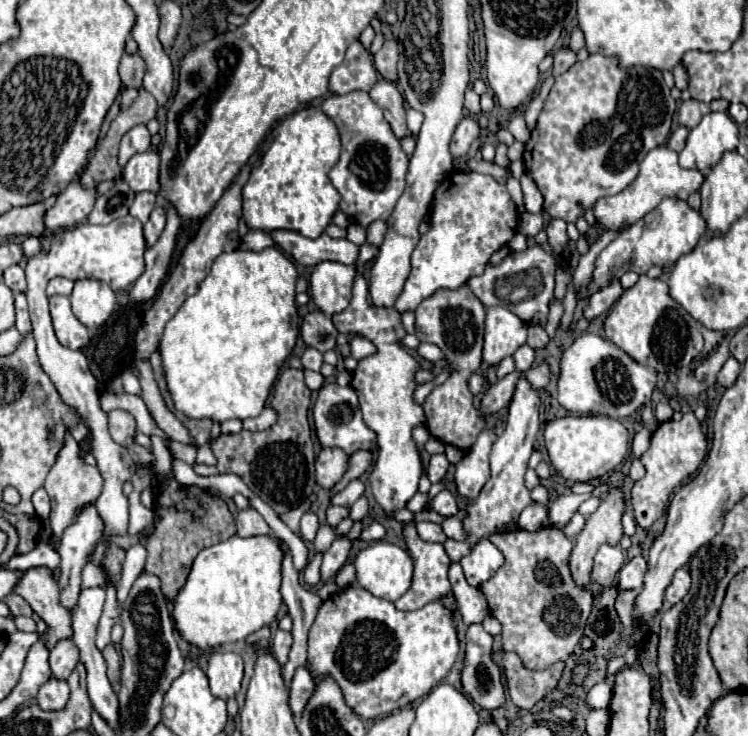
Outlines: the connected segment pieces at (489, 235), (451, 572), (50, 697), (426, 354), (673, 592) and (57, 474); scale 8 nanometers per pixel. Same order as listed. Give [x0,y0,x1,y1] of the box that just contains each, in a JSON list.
[[394,172,518,313],[448,562,488,626],[36,678,68,710],[418,344,444,362],[666,568,690,604],[44,432,102,548]]

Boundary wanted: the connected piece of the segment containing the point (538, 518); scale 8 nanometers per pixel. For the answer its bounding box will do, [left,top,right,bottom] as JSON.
[518,502,550,532]

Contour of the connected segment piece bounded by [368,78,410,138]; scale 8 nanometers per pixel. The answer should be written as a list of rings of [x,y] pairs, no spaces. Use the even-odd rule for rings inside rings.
[[[380,78],[372,88],[370,88],[370,98],[384,110],[384,118],[388,120],[388,124],[392,126],[394,134],[398,138],[410,136],[408,128],[406,128],[406,112],[404,112],[404,98],[398,92],[398,88],[394,86],[394,82],[388,82],[384,78]]]

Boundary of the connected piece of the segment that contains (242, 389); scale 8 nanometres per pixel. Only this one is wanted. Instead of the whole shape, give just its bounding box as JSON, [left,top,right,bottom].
[160,246,300,422]

